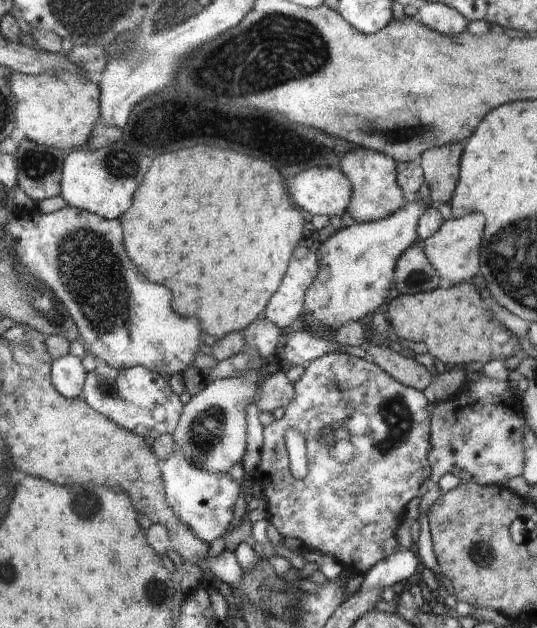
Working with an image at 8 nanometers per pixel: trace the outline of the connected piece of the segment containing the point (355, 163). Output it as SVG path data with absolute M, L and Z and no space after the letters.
M361 148L347 153L340 161L340 170L346 175L352 187L348 214L357 223L379 221L399 211L409 199L397 183L397 162L389 156L372 149Z

